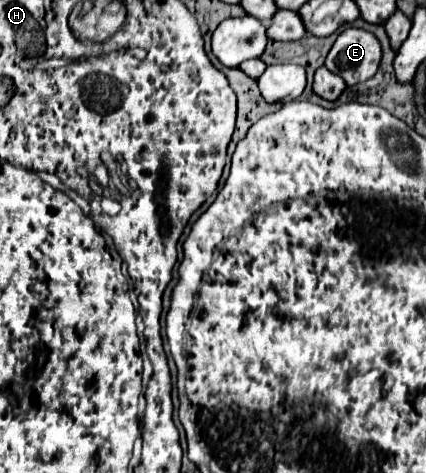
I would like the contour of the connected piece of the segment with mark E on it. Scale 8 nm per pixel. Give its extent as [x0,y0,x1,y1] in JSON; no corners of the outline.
[325,27,381,87]

